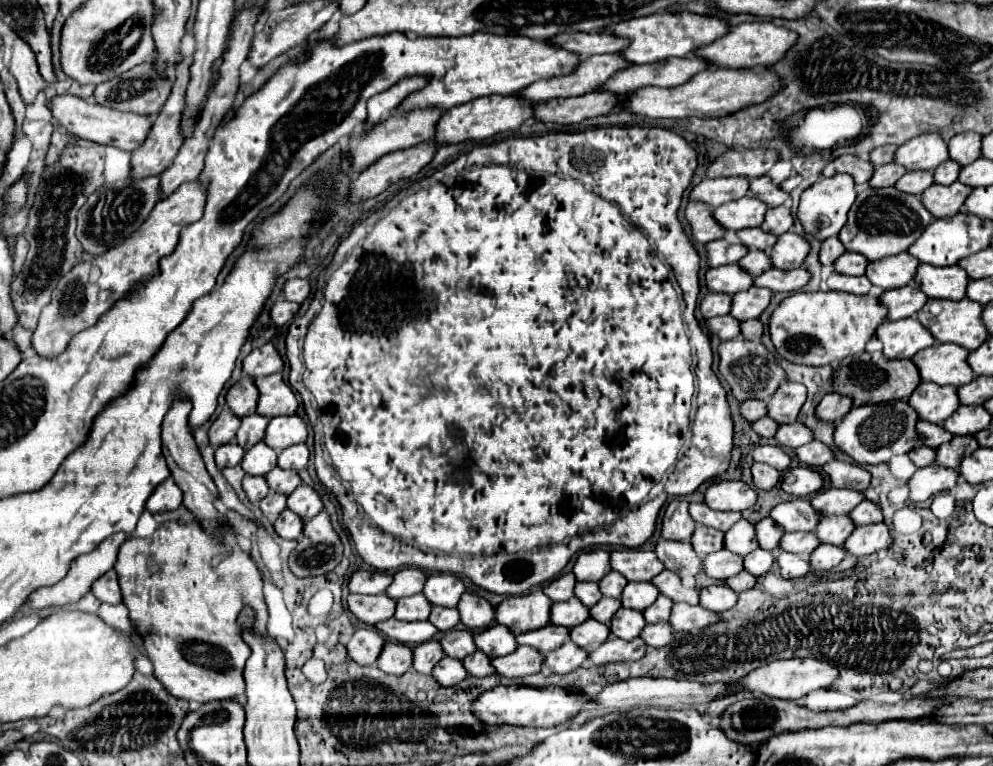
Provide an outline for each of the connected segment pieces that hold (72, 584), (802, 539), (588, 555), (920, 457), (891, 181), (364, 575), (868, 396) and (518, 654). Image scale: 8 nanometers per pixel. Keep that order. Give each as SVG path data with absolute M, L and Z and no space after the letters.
M116 532L116 536L110 536L108 540L104 540L104 544L100 544L100 548L96 548L96 552L88 552L88 554L78 556L78 558L72 562L72 566L70 566L70 570L68 570L68 576L64 576L64 580L60 580L60 584L54 584L54 586L50 586L50 588L40 588L40 590L32 592L32 596L26 600L26 606L30 606L32 610L42 610L42 608L64 606L64 604L72 604L72 602L80 600L80 598L90 590L92 582L114 566L118 548L120 548L120 544L122 544L126 538L128 538L126 532Z
M788 532L780 538L780 550L808 556L820 542L816 542L816 536L812 532Z
M602 548L582 552L576 558L576 564L574 564L572 572L574 572L578 582L600 582L602 576L606 576L610 572L608 552L602 550Z
M916 446L916 448L912 448L912 452L908 452L910 460L912 460L914 466L918 466L918 468L930 466L934 454L936 454L936 450L932 450L932 448L928 448L928 446Z
M888 162L888 164L884 164L884 166L880 166L880 168L876 168L876 170L874 170L874 176L870 178L868 186L872 186L872 188L886 188L886 186L894 186L894 184L896 184L896 180L898 180L904 172L906 172L906 170L904 170L904 168L900 168L898 164Z
M356 570L348 580L348 590L354 594L382 594L392 582L392 574Z
M862 352L854 356L848 364L838 364L834 374L834 392L850 396L852 406L864 404L886 404L892 400L906 400L910 392L920 384L920 374L910 360L886 360L882 352Z
M518 646L512 654L492 660L496 674L504 678L522 678L542 670L542 656L534 648Z

